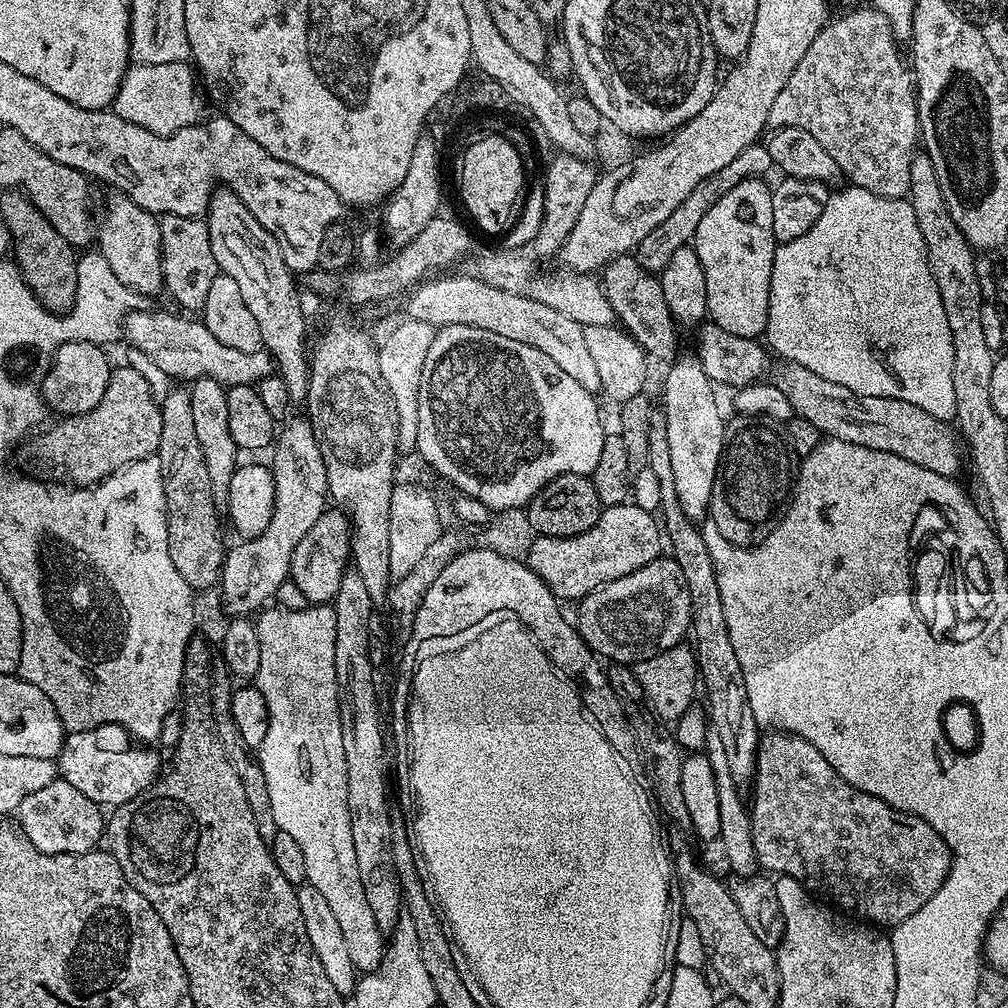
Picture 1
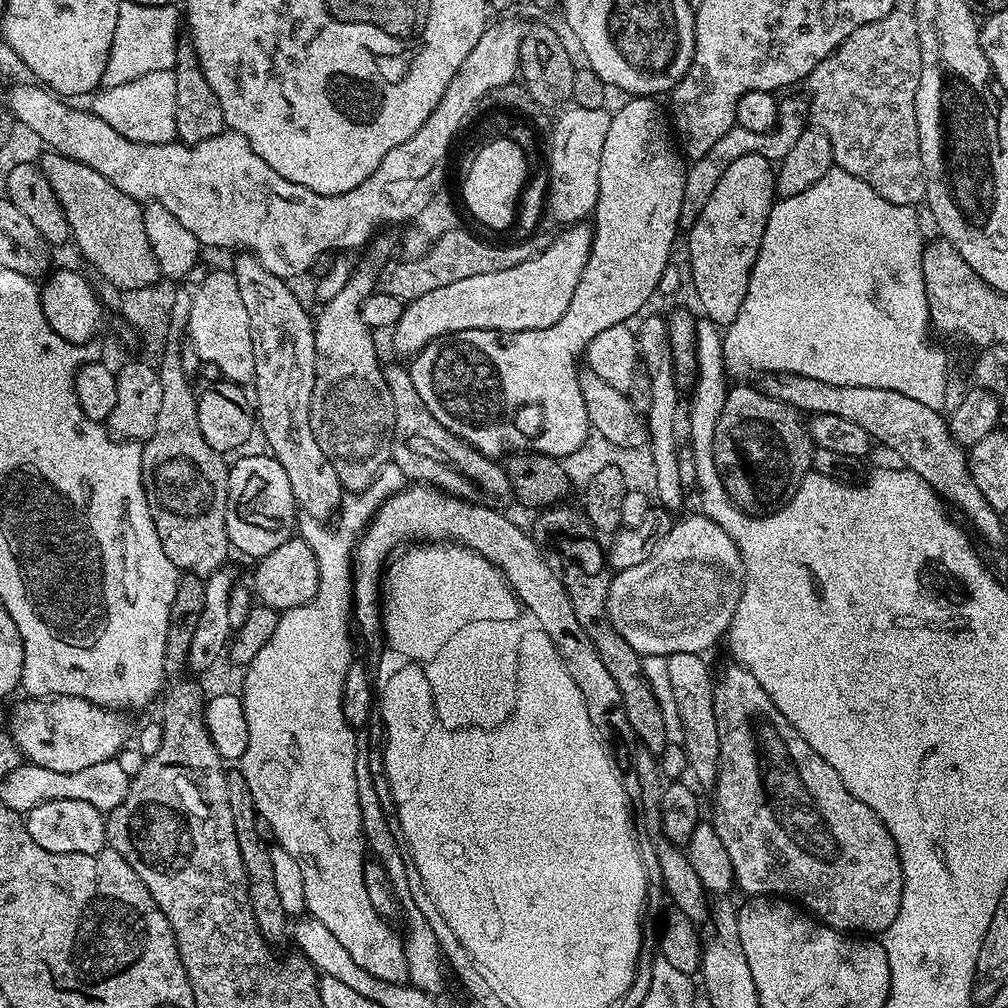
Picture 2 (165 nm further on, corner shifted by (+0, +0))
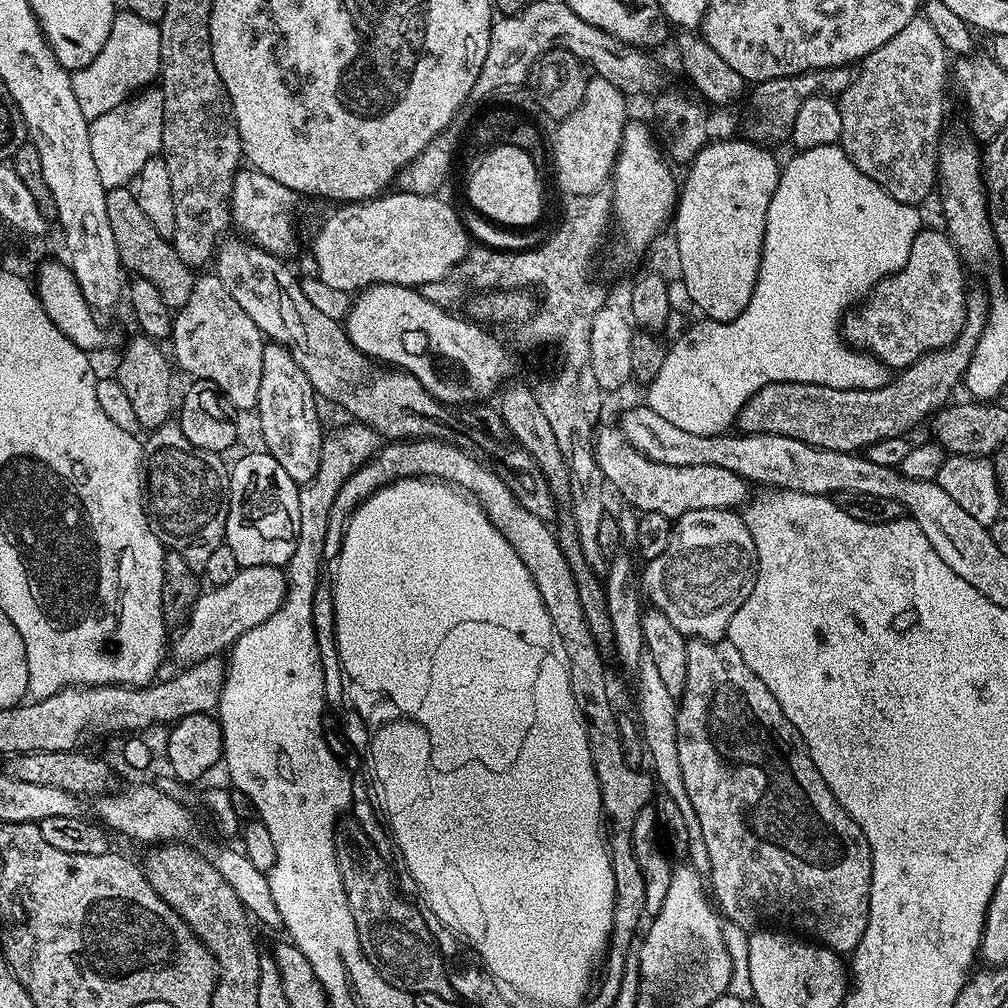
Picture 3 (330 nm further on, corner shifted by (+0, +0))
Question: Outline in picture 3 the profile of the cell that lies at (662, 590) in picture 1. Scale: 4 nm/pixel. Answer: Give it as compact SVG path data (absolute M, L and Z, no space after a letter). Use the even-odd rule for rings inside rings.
M690 510L673 523L670 546L643 566L642 592L655 611L670 618L686 638L723 640L728 634L730 618L738 614L738 606L754 590L754 538L750 538L750 530L739 511Z

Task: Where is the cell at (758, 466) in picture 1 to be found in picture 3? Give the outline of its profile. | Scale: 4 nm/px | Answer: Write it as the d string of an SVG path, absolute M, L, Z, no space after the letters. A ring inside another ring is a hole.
M969 303L963 328L952 343L925 352L908 367L899 369L897 380L896 377L889 379L887 384L874 390L834 390L834 386L802 382L774 382L762 386L762 390L740 407L735 427L741 433L786 435L811 447L852 453L859 453L880 439L904 436L953 399L952 391L963 381L974 346L984 329L985 315L983 303Z

